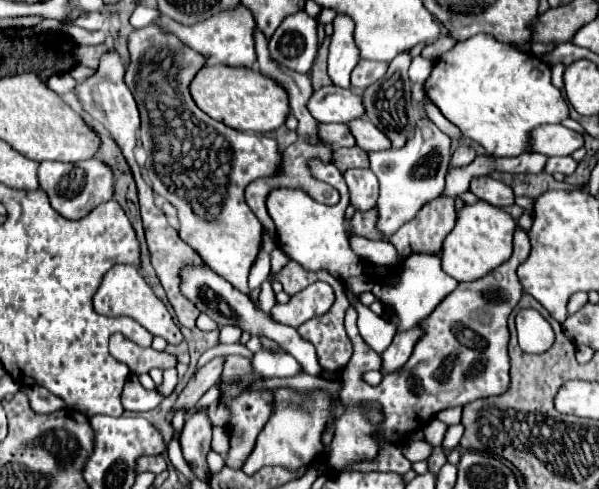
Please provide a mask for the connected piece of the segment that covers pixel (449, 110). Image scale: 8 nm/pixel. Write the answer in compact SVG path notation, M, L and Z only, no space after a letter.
M487 33L473 35L437 57L423 89L443 117L457 125L465 137L483 145L493 157L521 155L527 147L529 129L569 117L567 101L551 85L551 67Z

